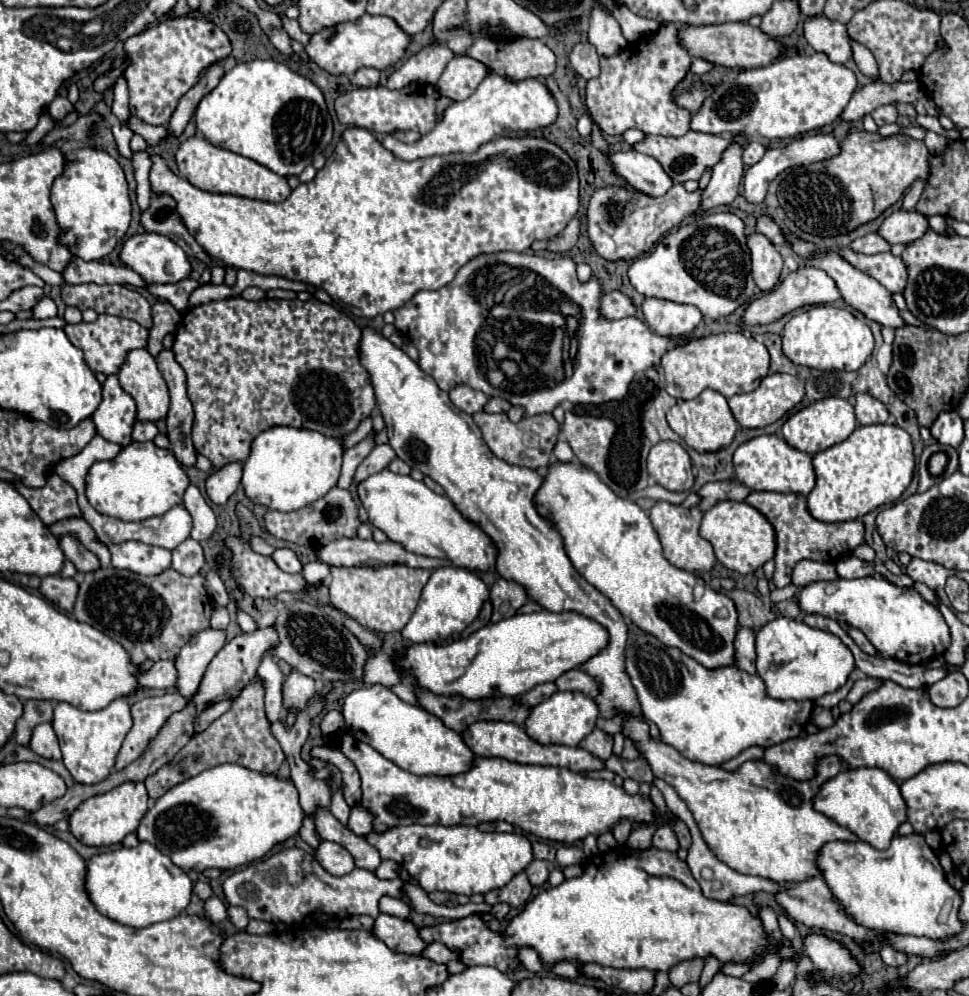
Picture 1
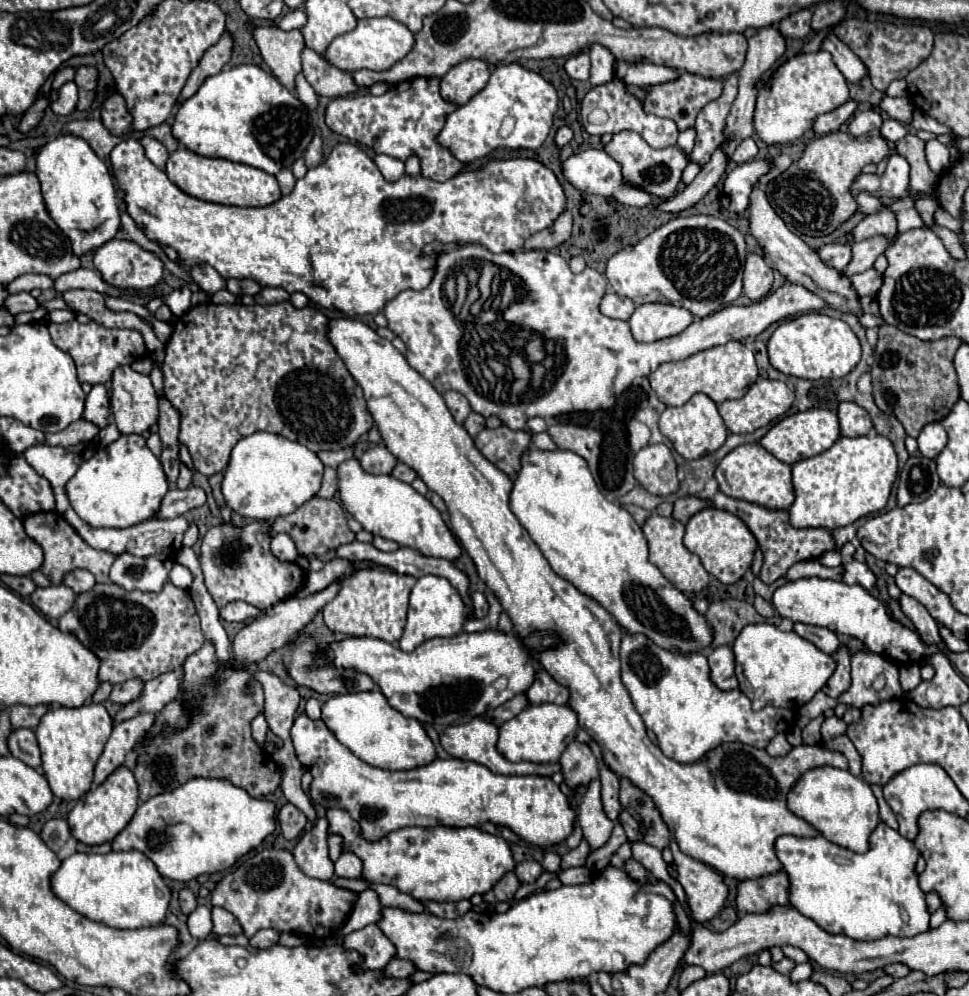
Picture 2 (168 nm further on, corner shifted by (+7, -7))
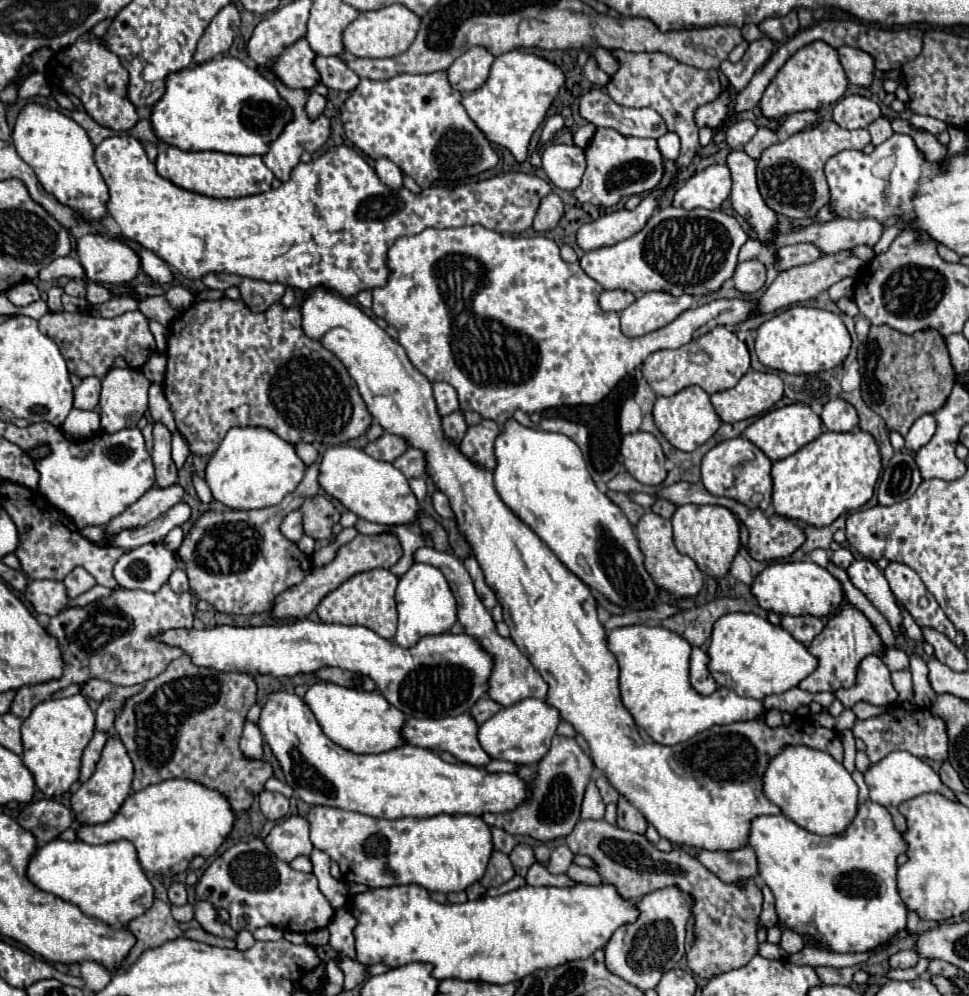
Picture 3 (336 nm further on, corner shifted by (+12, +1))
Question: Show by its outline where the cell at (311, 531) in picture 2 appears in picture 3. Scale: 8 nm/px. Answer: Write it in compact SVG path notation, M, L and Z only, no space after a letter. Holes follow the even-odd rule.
M324 495L306 497L300 505L304 533L312 539L330 539L332 527L340 521L340 513L334 503Z

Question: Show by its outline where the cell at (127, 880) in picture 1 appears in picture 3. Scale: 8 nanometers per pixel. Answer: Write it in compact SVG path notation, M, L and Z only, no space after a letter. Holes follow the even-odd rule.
M54 839L36 851L28 865L28 877L38 889L78 905L84 915L108 925L126 925L154 903L154 887L140 867L136 847L124 839L106 845Z

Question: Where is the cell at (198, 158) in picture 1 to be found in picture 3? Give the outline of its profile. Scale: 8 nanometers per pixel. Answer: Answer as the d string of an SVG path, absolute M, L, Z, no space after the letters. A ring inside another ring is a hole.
M158 143L158 159L156 159L158 173L172 181L174 185L208 195L208 197L246 197L246 195L258 195L264 191L270 191L274 173L266 167L262 157L258 155L228 155L218 151L182 151L178 147Z

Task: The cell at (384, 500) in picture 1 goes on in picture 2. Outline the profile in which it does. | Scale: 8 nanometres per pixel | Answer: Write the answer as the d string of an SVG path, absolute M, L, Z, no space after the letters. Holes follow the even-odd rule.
M353 457L337 467L337 487L341 505L363 525L365 531L397 541L401 547L417 549L429 557L443 557L449 561L459 557L461 549L447 529L441 513L409 483L397 481L393 475L365 473L359 459Z

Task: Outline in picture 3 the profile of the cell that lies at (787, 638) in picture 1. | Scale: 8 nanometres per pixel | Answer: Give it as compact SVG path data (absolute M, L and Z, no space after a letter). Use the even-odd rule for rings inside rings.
M728 613L720 617L712 631L708 655L708 669L712 677L716 677L716 683L732 689L740 697L752 699L790 691L818 667L818 657L814 657L806 645L796 641L780 625L772 625L754 613Z

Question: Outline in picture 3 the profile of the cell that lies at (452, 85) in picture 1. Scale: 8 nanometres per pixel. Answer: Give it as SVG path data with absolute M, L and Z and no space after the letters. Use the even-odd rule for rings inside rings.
M472 47L472 49L464 51L448 67L448 71L446 71L448 83L452 85L452 89L456 89L460 93L474 91L480 85L484 85L484 81L488 79L492 61L494 61L494 55L488 53L484 47Z

